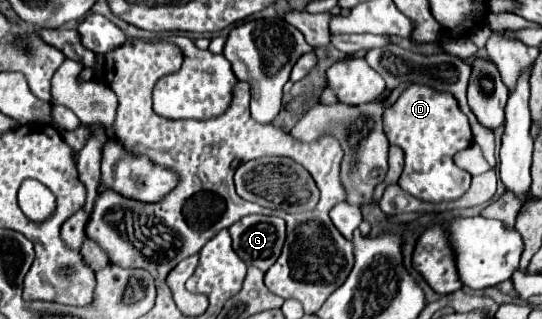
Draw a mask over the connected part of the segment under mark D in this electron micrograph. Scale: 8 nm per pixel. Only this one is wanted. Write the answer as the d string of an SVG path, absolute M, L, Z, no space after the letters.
M411 85L399 95L393 107L383 113L383 131L391 145L399 145L405 153L405 167L399 187L421 201L441 203L459 199L471 185L471 175L453 163L453 155L471 145L471 129L467 117L449 93L437 93L427 85Z

